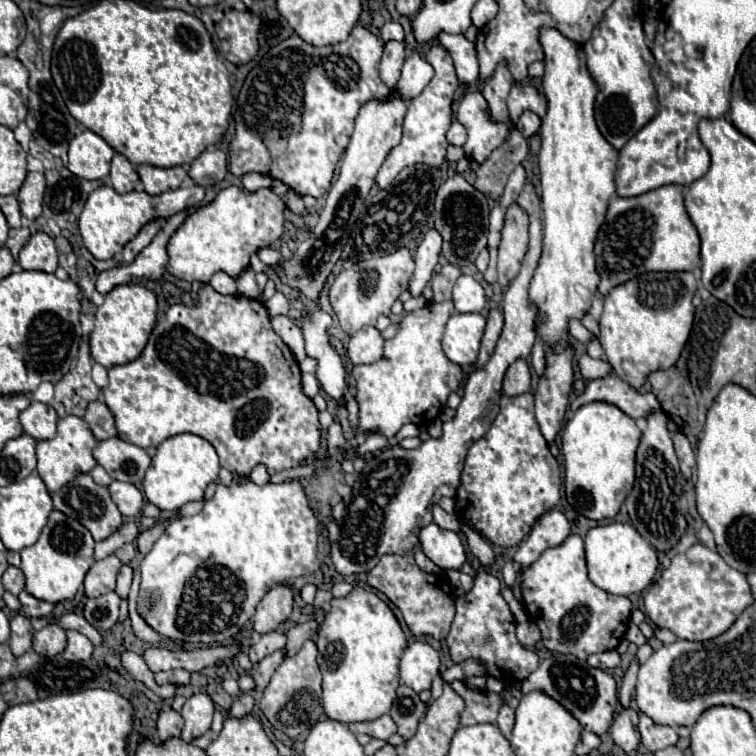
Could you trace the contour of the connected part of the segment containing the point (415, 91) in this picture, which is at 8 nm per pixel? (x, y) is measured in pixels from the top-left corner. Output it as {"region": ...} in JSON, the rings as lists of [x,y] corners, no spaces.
{"region":[[[412,53],[404,63],[402,77],[390,89],[390,95],[400,95],[400,99],[410,101],[416,95],[420,95],[420,91],[430,83],[432,75],[434,75],[434,69],[428,63],[422,63],[418,53]]]}

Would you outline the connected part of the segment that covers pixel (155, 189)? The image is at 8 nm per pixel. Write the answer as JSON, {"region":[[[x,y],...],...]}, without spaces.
{"region":[[[140,165],[138,175],[148,195],[160,195],[164,191],[178,189],[186,179],[186,171],[182,167],[162,169],[162,167],[152,167],[152,165]]]}

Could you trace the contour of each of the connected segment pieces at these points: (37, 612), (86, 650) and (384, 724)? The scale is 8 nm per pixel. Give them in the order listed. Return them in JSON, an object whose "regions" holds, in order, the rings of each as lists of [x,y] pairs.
{"regions":[[[[22,591],[18,599],[20,599],[20,603],[22,603],[22,613],[24,613],[26,617],[48,617],[48,615],[52,613],[52,609],[54,609],[52,603],[40,601],[40,599],[32,597],[32,595],[26,593],[26,591]]],[[[68,631],[68,645],[64,651],[64,659],[68,661],[86,661],[94,653],[94,645],[88,637],[78,631]]],[[[382,715],[374,721],[366,721],[366,723],[352,723],[348,727],[354,733],[366,733],[366,735],[370,735],[374,739],[382,739],[382,741],[388,741],[396,733],[396,725],[390,719],[390,715]]]]}

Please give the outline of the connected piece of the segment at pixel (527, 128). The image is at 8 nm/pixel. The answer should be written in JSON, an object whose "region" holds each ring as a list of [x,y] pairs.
{"region":[[[524,111],[524,113],[520,115],[518,123],[516,123],[516,129],[518,129],[526,139],[532,137],[532,135],[538,131],[538,127],[540,127],[540,117],[538,117],[536,113],[532,113],[532,111]]]}

